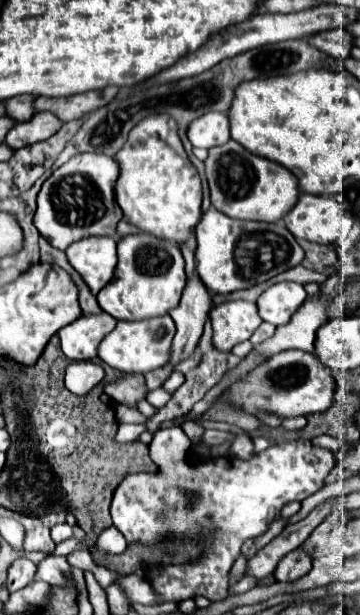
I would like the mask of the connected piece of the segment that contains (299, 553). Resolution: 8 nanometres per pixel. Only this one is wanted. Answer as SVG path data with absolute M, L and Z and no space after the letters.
M299 547L281 559L273 575L277 581L295 581L309 571L311 571L311 557L303 547Z

